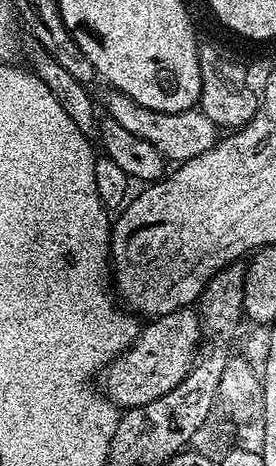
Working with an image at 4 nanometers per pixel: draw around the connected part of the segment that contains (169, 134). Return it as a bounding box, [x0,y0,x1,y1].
[108,92,218,163]

